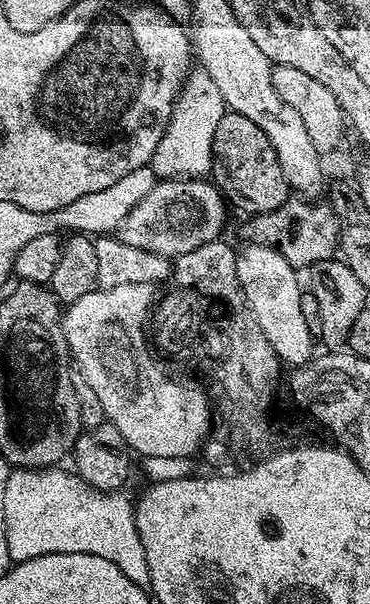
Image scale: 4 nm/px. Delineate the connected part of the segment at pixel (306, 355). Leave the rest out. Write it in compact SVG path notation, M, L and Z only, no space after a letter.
M244 244L237 253L238 280L245 294L245 302L259 327L265 332L270 345L285 367L295 368L308 362L314 356L314 337L306 328L301 313L299 296L302 282L296 279L297 267L292 266L281 254L269 246Z

